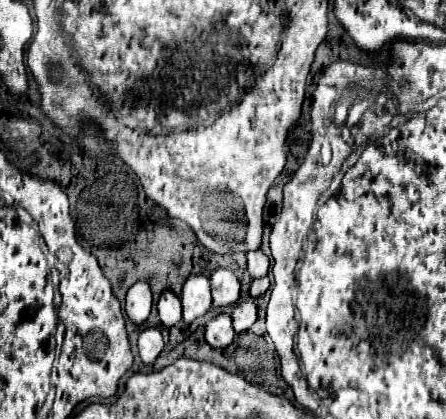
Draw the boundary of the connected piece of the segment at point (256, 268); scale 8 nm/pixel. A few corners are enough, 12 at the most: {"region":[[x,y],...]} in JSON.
{"region":[[262,250],[248,252],[248,274],[262,278],[270,260]]}

